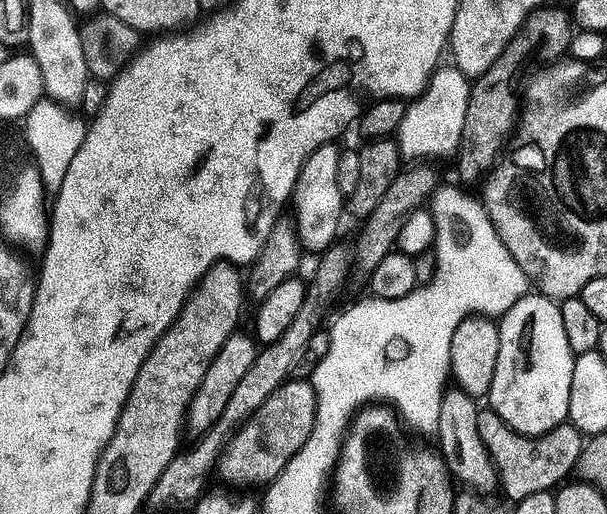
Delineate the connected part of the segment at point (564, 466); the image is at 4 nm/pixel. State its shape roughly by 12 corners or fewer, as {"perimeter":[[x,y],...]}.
{"perimeter":[[492,408],[479,436],[498,477],[521,496],[572,479],[587,441],[572,424],[542,438]]}

